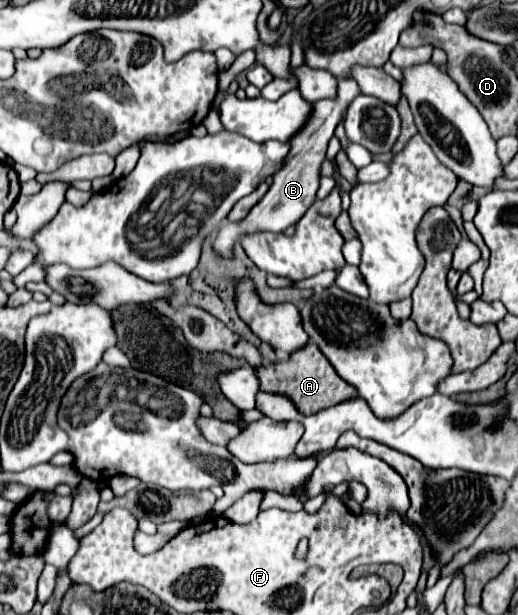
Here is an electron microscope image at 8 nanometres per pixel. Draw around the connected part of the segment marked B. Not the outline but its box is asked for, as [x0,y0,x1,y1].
[213,77,361,259]

